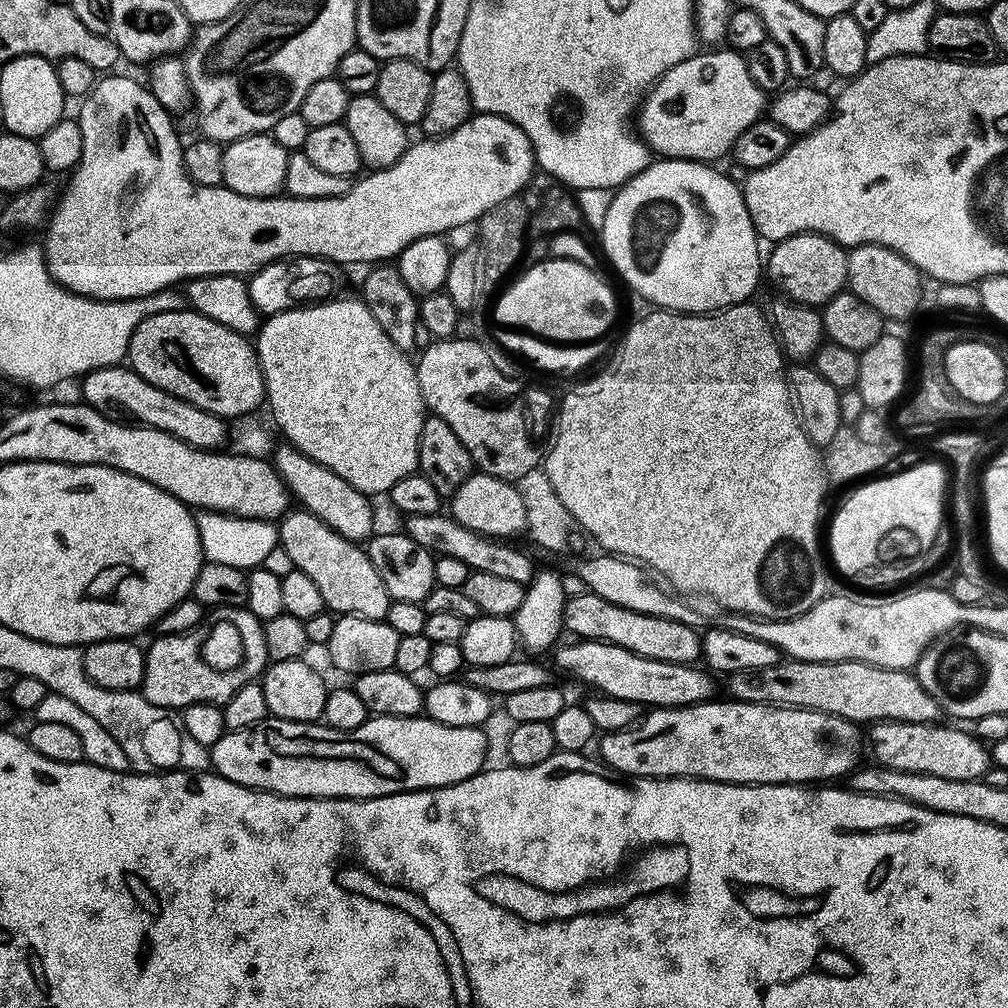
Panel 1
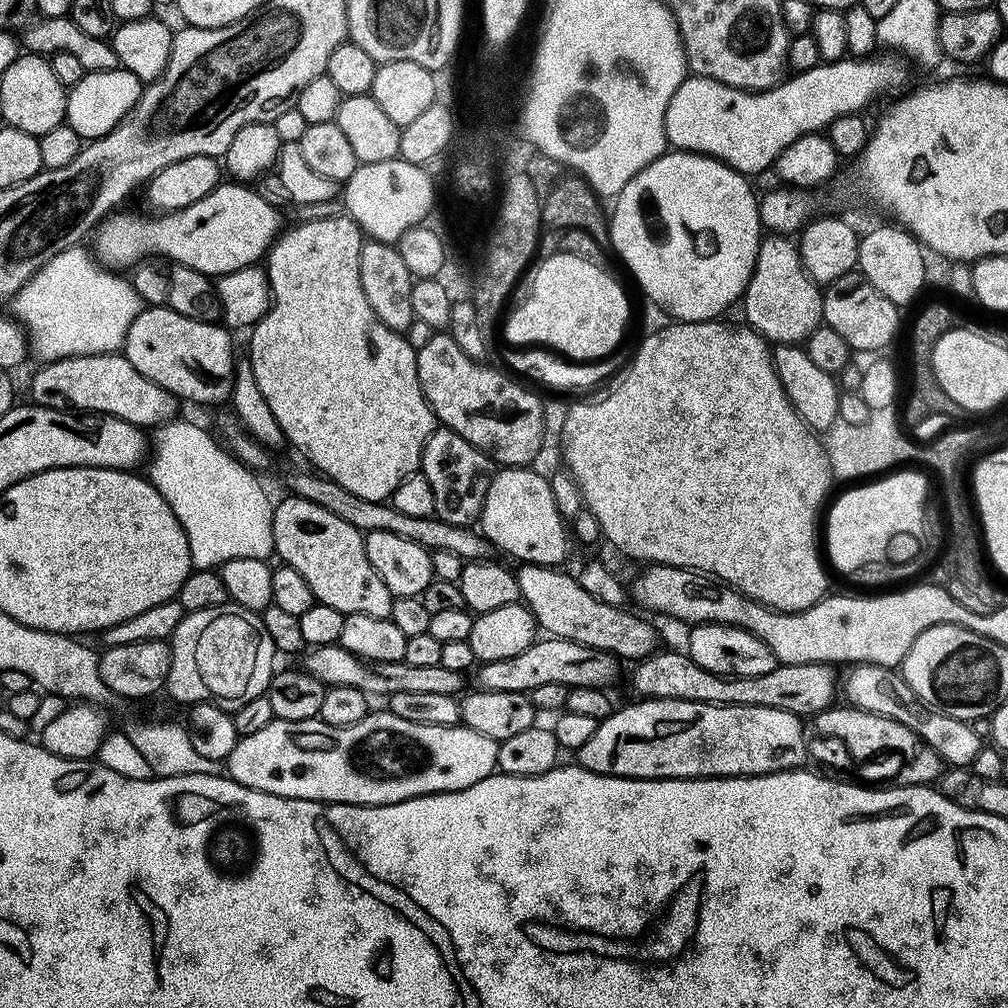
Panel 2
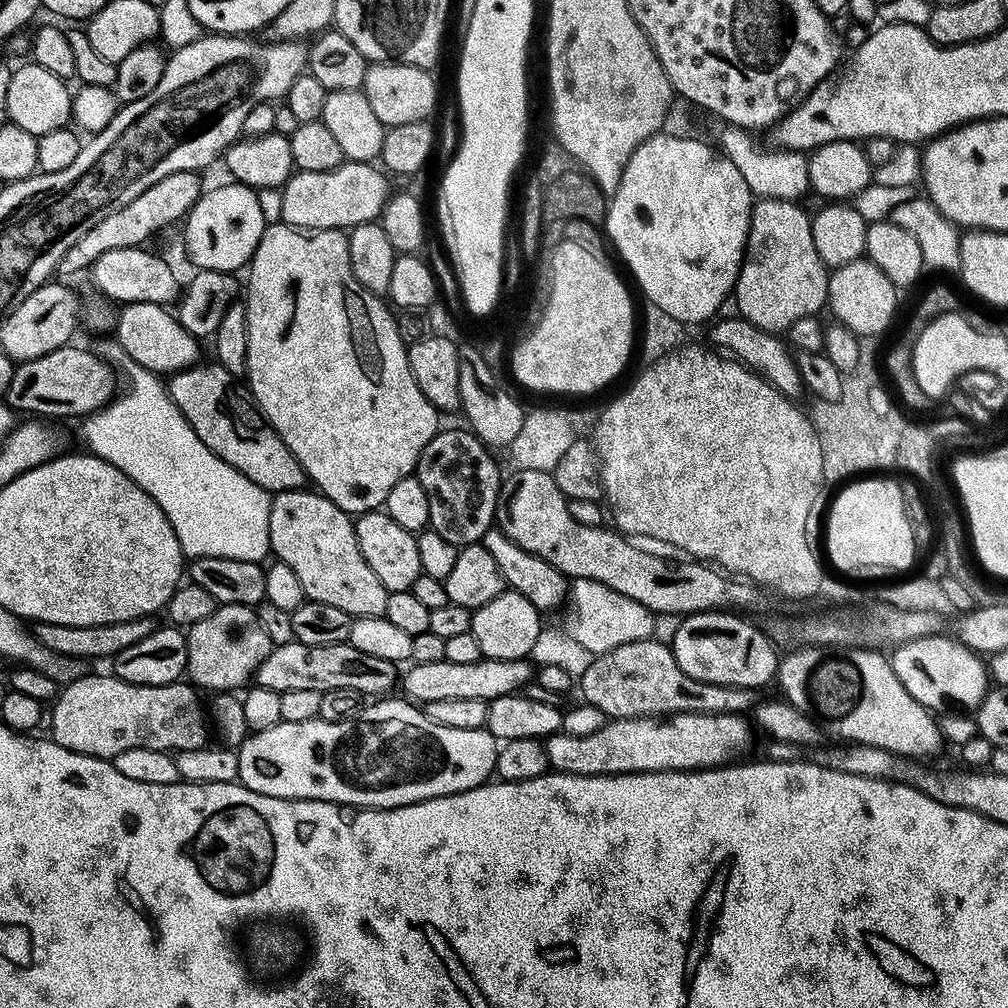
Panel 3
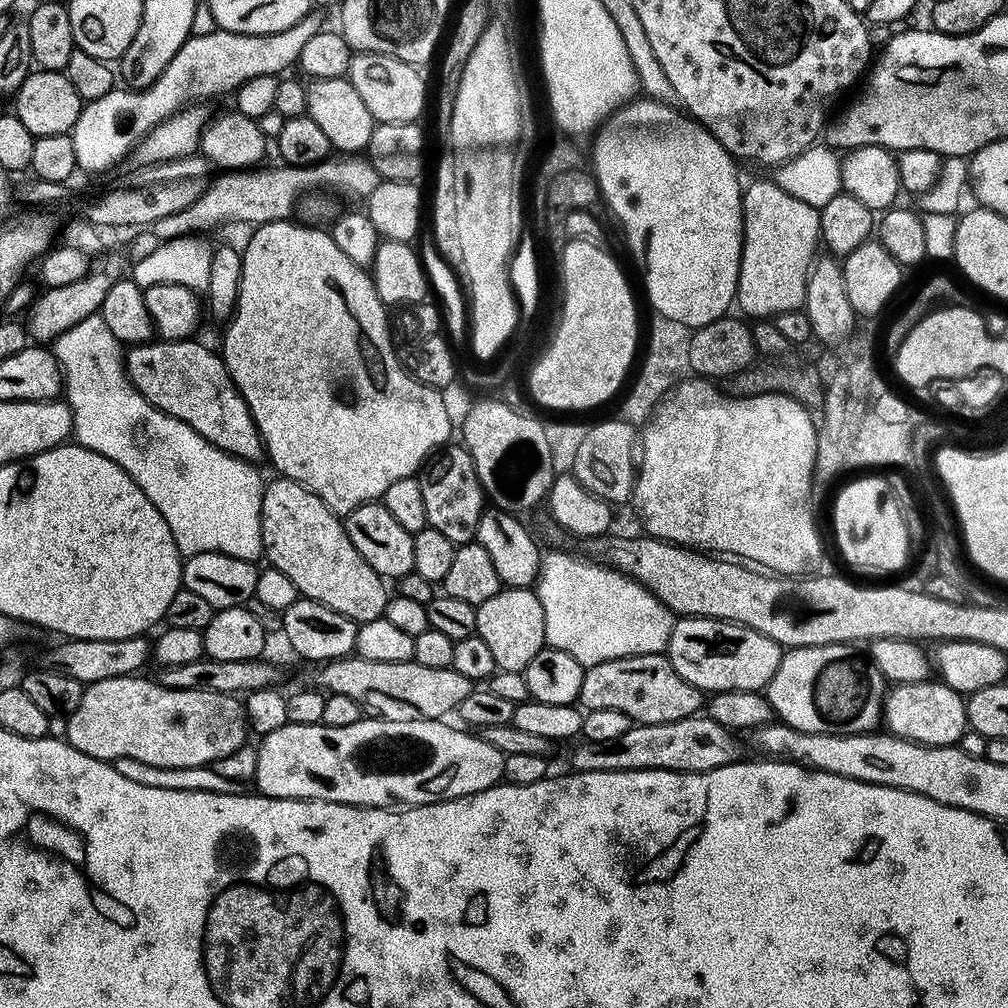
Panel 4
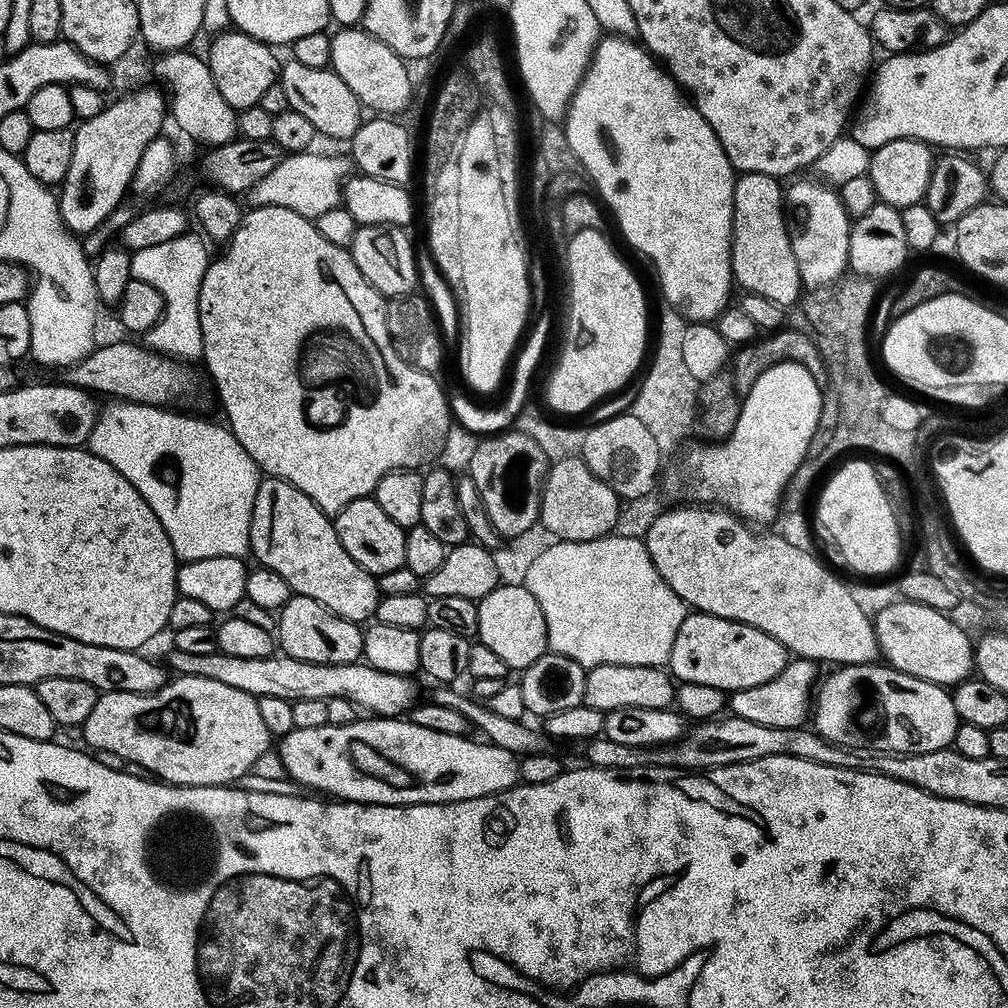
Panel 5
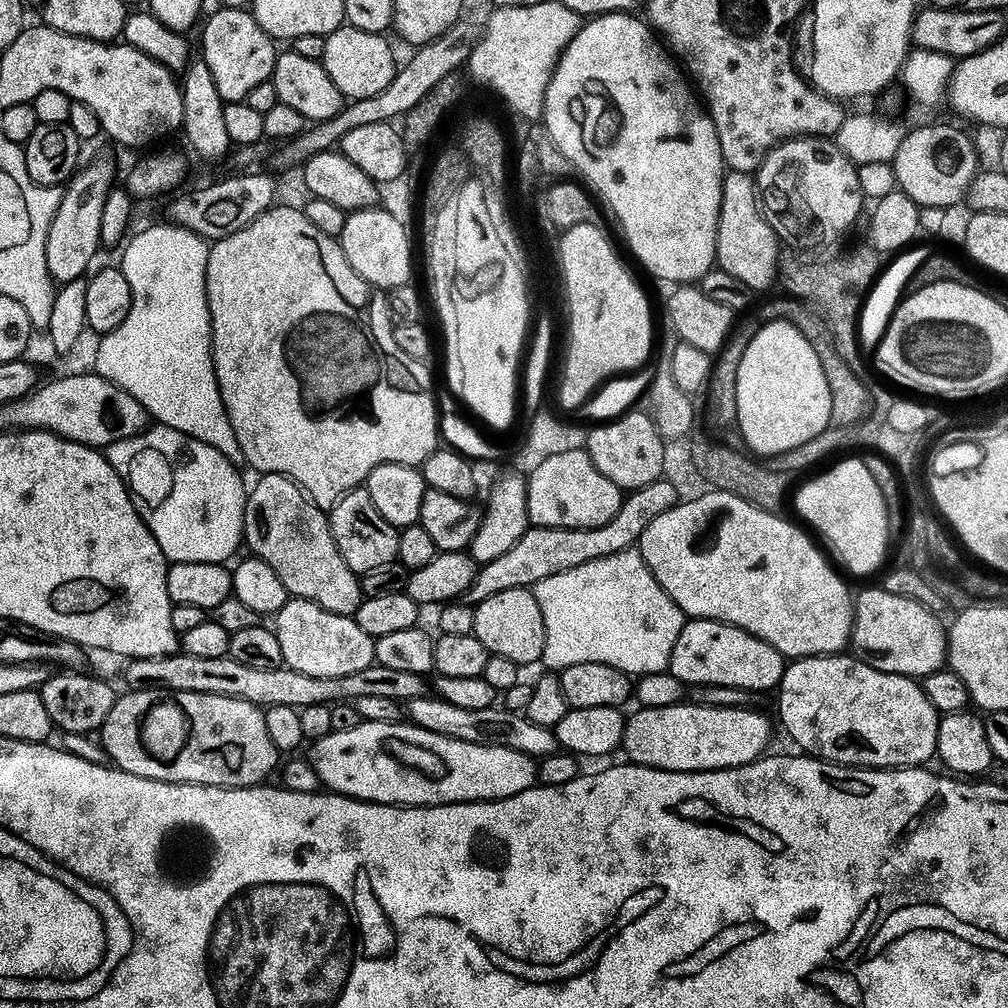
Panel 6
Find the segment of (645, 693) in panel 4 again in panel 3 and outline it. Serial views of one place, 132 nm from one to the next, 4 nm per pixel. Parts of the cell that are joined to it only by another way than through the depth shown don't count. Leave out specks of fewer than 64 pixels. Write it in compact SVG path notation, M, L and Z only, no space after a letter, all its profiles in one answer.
M657 638L626 642L626 646L618 646L609 652L601 652L590 662L586 672L578 680L583 703L597 707L605 717L625 720L635 716L673 716L683 712L694 714L748 714L758 703L758 692L755 688L739 688L729 684L702 682L698 678L690 678L682 666L678 666L678 658L674 658L671 647Z

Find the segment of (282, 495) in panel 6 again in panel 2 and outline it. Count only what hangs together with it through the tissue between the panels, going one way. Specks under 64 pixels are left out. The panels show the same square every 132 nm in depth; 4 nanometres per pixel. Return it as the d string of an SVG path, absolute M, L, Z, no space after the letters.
M285 495L281 504L277 503L272 510L272 543L275 555L289 564L302 578L306 578L306 586L310 586L313 597L326 606L334 606L334 610L345 614L370 614L370 618L389 619L392 615L392 602L394 597L390 590L386 590L386 582L378 578L374 566L370 566L370 558L366 558L364 533L359 532L350 522L342 522L338 514L330 514L322 506L310 502L301 496Z

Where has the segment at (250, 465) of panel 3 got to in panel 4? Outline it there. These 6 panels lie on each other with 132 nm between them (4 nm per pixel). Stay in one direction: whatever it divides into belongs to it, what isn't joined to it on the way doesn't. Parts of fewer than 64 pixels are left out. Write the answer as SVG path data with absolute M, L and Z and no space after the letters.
M189 338L187 340L161 340L146 344L134 344L127 349L124 357L124 366L128 369L130 382L158 410L186 422L190 430L202 434L206 442L218 446L218 450L230 453L239 460L249 462L263 461L266 453L264 451L264 440L260 436L256 424L252 421L250 410L242 398L242 394L236 389L236 384L224 364L223 355L219 351L211 352L204 344L199 344L199 339Z

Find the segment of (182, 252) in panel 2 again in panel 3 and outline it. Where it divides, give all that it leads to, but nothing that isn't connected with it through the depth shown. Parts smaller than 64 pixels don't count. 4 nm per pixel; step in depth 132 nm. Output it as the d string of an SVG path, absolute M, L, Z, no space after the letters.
M227 182L228 184L220 184L217 188L210 187L207 190L202 191L200 193L200 197L197 199L197 202L193 207L189 210L188 215L182 220L182 227L184 226L184 248L188 251L188 256L190 259L196 263L195 267L197 269L205 268L206 270L218 270L219 272L231 272L233 274L239 273L239 268L243 269L245 265L251 261L252 255L256 252L256 247L258 246L258 242L262 238L262 234L264 233L264 229L266 227L265 220L262 214L262 206L259 205L259 198L257 189L247 188L245 184L237 184L235 182Z

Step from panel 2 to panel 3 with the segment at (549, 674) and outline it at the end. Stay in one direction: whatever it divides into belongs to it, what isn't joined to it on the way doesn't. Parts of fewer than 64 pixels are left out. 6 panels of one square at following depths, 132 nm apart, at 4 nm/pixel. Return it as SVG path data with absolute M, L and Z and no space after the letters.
M482 658L473 663L455 663L439 660L438 662L426 662L425 664L412 664L409 672L402 676L403 695L409 701L419 702L421 705L430 702L439 702L442 698L482 698L483 700L493 700L503 696L511 696L519 693L527 684L533 683L534 664L531 659L522 660L489 660Z

